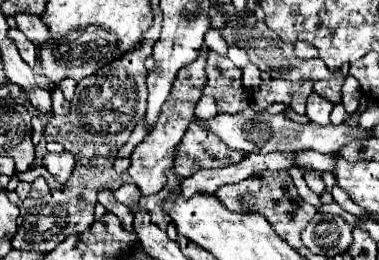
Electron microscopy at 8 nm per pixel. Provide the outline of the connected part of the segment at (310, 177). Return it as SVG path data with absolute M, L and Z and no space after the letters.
M301 169L301 173L303 173L305 183L307 183L317 195L325 191L325 183L323 183L323 179L321 179L321 171L315 171L315 169Z

